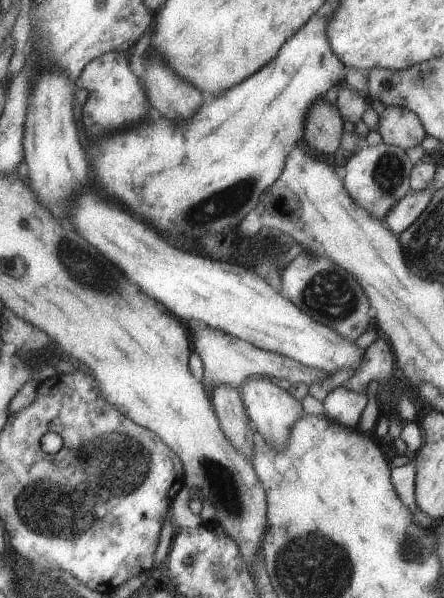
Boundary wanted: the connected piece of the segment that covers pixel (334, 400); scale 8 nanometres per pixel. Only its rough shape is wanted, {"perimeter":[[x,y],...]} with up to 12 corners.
{"perimeter":[[335,388],[323,401],[330,420],[358,429],[368,388]]}

